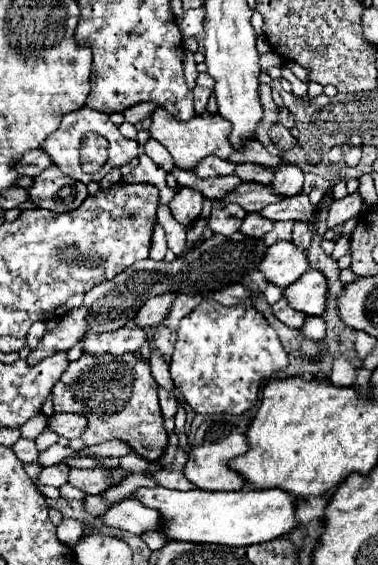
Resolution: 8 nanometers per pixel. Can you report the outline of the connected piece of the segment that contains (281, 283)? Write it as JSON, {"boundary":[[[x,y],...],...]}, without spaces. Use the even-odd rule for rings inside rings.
{"boundary":[[[280,241],[264,253],[258,271],[264,273],[266,281],[278,287],[288,287],[308,271],[308,261],[304,251],[296,251],[290,241]]]}

